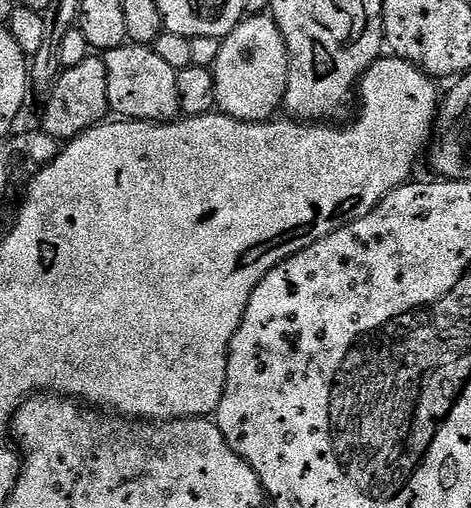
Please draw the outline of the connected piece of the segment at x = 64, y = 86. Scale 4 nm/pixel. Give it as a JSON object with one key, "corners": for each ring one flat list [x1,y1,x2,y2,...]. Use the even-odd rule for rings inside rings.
{"corners":[[89,56,81,60,81,64,66,67,46,98,42,133,60,140,70,140,99,125,109,114,109,76,105,72,102,57]]}

